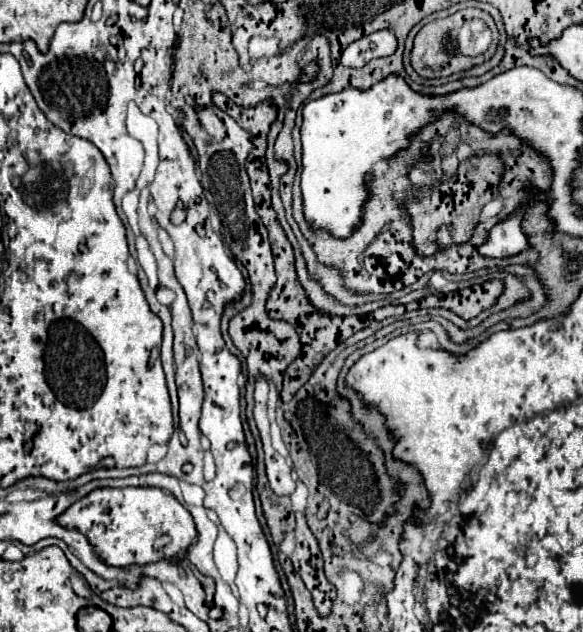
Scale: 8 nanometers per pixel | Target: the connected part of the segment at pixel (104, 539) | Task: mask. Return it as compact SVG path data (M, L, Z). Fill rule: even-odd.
M123 487L123 489L95 489L83 499L75 501L57 523L65 529L77 529L83 533L97 557L111 567L149 565L163 559L177 563L187 553L187 547L195 543L197 529L191 513L173 497L153 487Z

